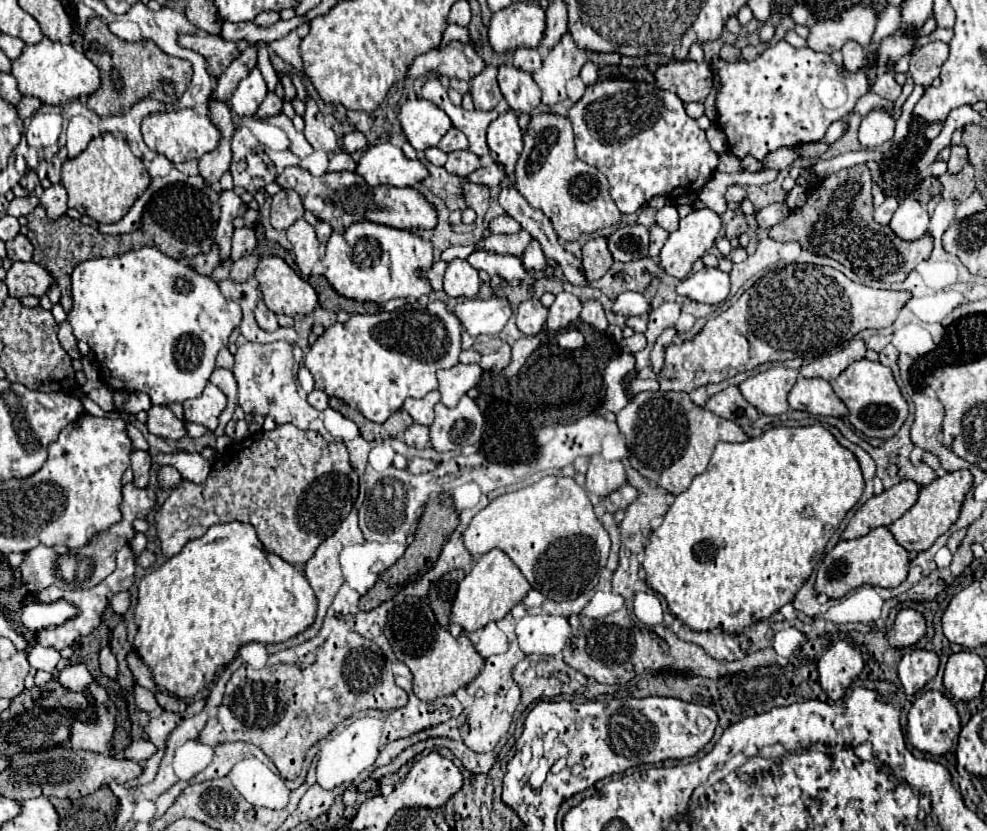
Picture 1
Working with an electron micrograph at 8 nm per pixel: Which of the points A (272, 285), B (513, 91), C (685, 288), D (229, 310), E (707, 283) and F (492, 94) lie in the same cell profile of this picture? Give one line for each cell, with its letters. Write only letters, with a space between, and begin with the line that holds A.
A
B
C E
D
F

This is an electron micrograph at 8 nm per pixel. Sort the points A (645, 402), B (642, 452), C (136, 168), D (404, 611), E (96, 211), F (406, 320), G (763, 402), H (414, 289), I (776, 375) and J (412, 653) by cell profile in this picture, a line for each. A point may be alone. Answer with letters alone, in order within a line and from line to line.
A B
C E
D J
F
G I
H

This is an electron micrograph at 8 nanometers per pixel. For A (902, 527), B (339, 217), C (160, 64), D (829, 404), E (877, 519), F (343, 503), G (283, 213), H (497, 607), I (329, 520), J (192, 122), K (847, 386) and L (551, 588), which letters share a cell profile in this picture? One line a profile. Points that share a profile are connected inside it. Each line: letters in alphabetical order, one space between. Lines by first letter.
A
B
C
D
E
F I
G
H
J
K
L

